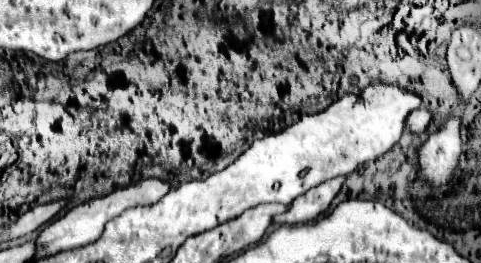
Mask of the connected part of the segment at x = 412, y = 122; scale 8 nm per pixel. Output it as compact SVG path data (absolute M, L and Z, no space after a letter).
M416 109L408 115L406 119L406 129L410 133L424 133L428 129L428 123L430 123L432 115L426 111L426 109Z

